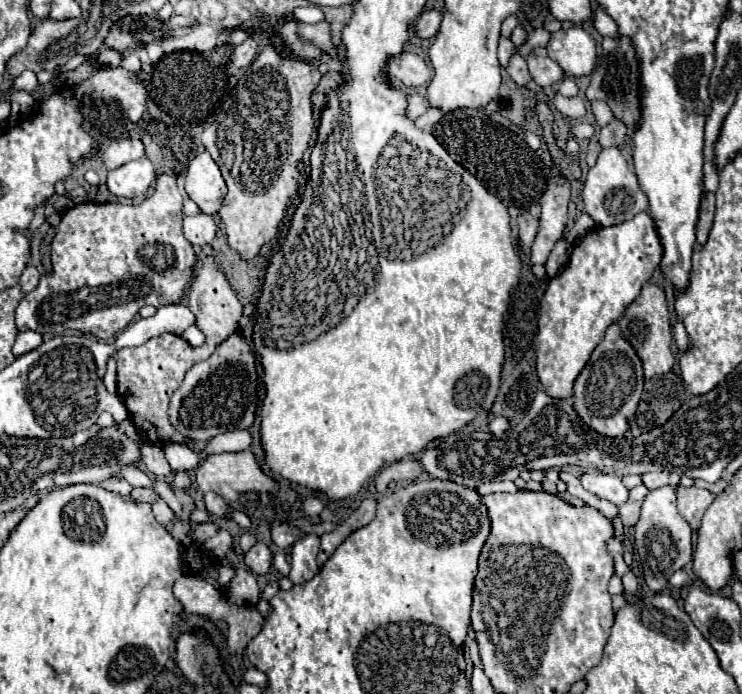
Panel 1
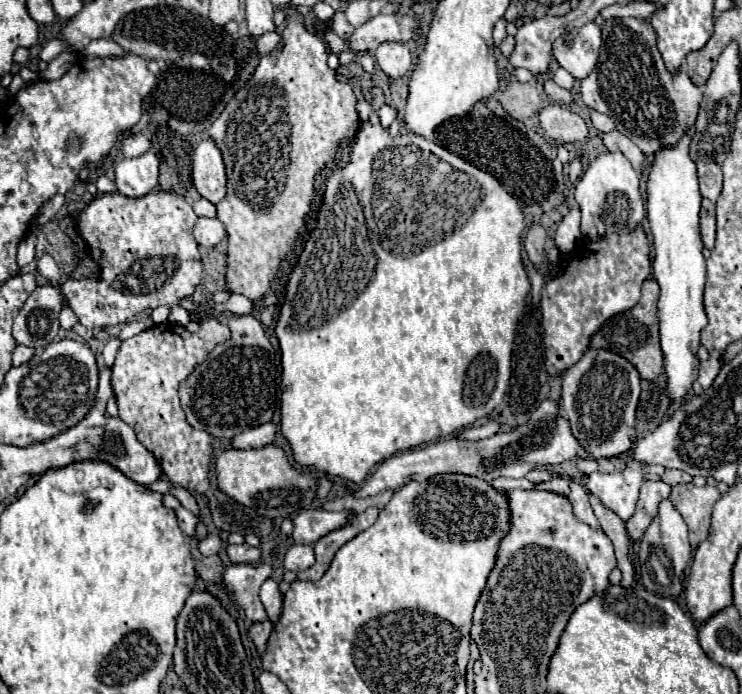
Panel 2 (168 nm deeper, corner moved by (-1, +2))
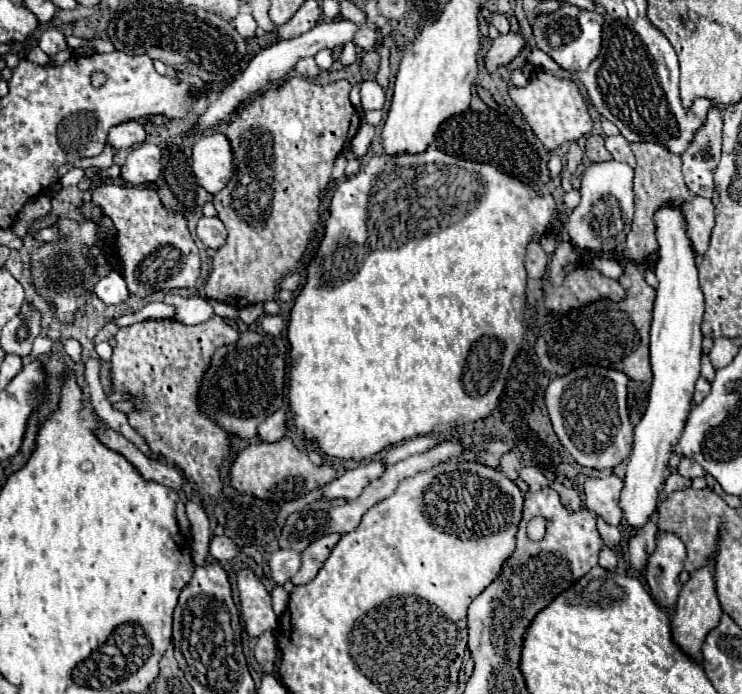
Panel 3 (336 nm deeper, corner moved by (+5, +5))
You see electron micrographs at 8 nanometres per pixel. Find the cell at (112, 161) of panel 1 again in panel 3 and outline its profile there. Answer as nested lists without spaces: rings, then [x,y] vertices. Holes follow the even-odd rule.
[[[130,120],[126,124],[118,124],[108,132],[108,140],[116,150],[128,150],[128,148],[144,142],[144,138],[146,138],[144,128],[134,120]]]

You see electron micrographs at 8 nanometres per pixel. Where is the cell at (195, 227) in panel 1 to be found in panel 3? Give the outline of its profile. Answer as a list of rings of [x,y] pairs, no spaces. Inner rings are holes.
[[[202,216],[196,224],[196,236],[206,248],[220,248],[226,242],[226,228],[218,218]]]

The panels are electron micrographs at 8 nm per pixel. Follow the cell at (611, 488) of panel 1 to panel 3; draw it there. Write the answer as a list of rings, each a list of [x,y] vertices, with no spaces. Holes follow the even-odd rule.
[[[616,474],[602,478],[588,478],[584,482],[584,506],[602,516],[608,524],[620,526],[622,510],[620,510],[620,492],[624,488],[624,480]]]

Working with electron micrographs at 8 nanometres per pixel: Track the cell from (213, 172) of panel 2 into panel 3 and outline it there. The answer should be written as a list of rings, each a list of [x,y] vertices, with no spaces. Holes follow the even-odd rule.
[[[222,132],[200,136],[192,148],[192,170],[196,182],[210,194],[218,194],[232,172],[230,142]]]

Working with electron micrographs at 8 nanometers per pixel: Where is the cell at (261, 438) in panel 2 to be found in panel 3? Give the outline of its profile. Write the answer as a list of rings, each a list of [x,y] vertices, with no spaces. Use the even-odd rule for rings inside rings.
[[[278,410],[258,426],[260,442],[278,442],[284,436],[284,412]]]

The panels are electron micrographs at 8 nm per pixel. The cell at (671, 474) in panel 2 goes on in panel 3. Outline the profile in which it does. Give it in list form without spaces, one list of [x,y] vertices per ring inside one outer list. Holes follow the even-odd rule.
[[[682,458],[678,464],[678,474],[684,478],[696,478],[696,476],[704,476],[704,470],[698,464],[694,464],[694,460]]]

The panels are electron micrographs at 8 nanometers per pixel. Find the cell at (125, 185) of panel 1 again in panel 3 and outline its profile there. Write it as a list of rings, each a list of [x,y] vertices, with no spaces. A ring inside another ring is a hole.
[[[154,144],[134,146],[122,162],[122,180],[130,184],[150,184],[160,176],[162,152]]]

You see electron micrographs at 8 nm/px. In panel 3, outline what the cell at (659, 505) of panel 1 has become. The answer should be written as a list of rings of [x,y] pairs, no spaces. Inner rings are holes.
[[[660,530],[656,536],[656,550],[648,556],[644,566],[644,578],[650,586],[654,600],[662,608],[672,608],[676,604],[678,592],[682,588],[678,574],[684,568],[686,548],[674,532]]]

